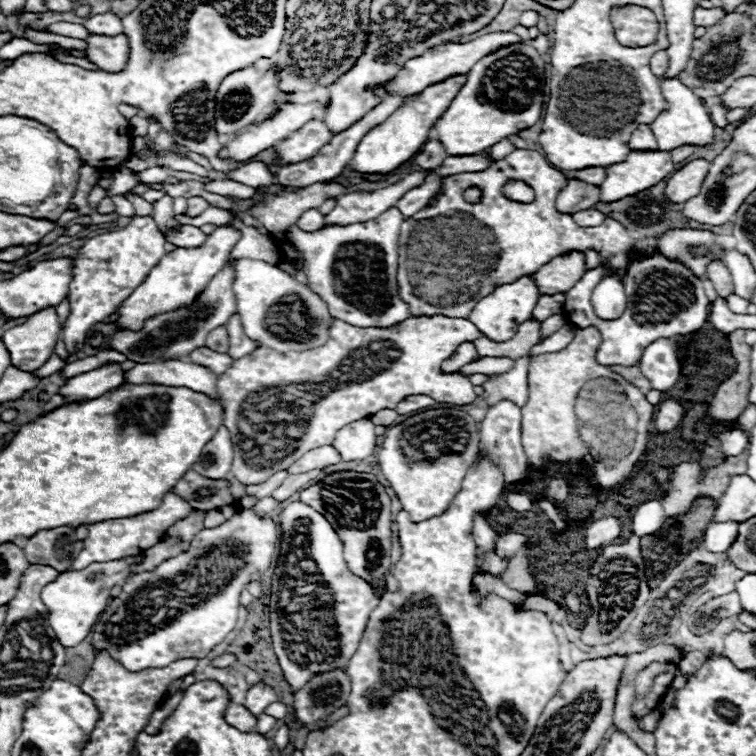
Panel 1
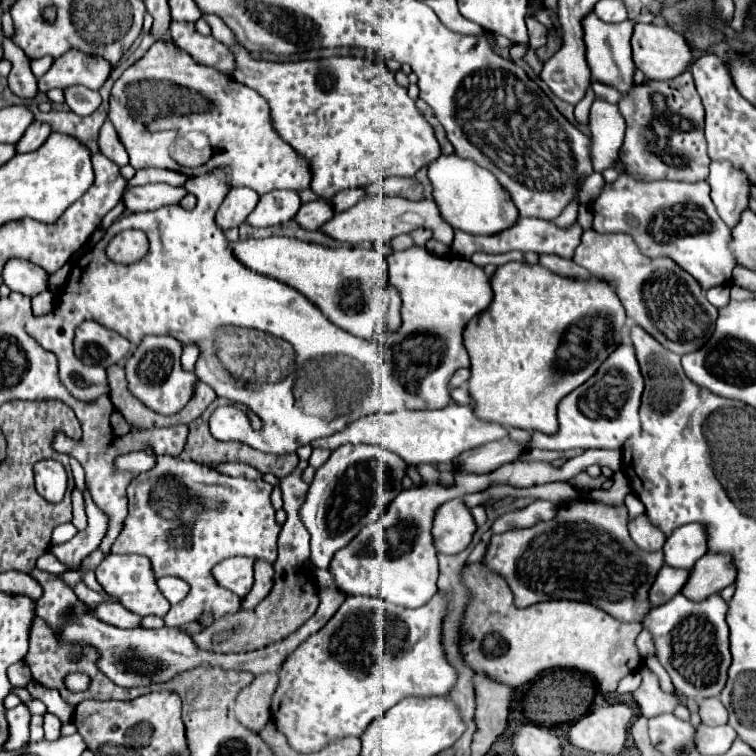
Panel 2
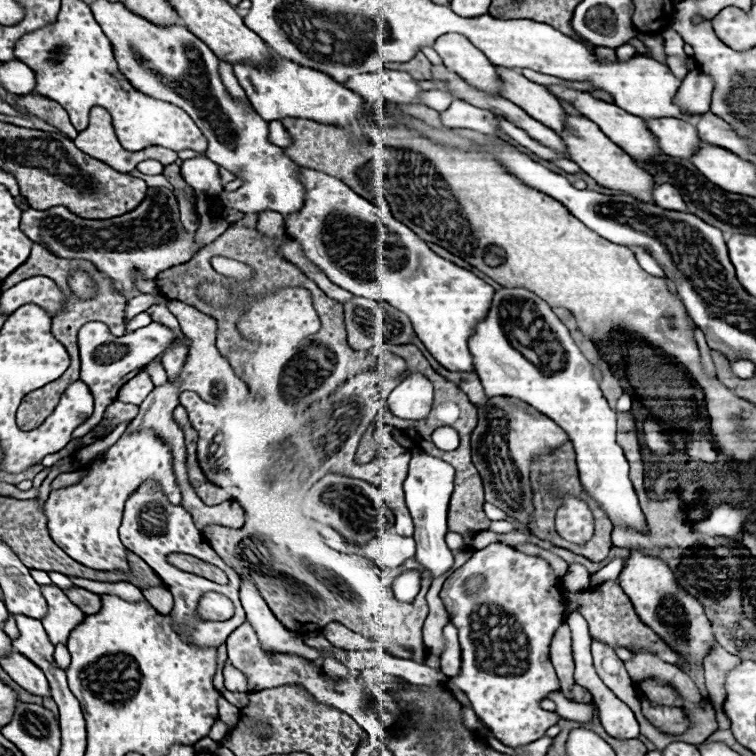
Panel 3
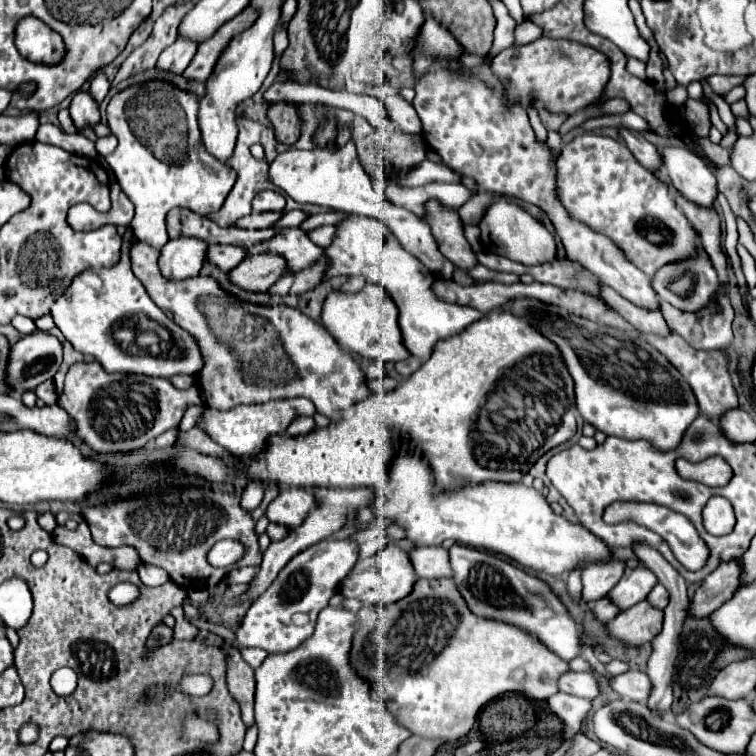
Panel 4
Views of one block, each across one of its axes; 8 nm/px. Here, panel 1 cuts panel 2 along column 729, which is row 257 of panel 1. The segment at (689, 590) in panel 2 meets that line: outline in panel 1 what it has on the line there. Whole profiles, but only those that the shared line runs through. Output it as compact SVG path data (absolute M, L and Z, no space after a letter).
M572 250L564 256L552 258L548 264L544 264L536 274L534 280L540 284L542 294L552 292L568 292L572 284L576 284L586 272L586 256L584 252Z

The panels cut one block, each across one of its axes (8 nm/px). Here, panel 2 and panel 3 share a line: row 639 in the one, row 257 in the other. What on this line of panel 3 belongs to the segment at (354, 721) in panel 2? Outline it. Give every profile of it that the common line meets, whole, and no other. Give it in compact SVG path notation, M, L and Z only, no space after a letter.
M302 168L302 182L306 184L306 204L302 212L294 216L286 216L286 234L292 240L298 240L304 248L304 254L334 282L336 286L352 292L354 296L388 302L396 310L404 312L418 338L426 346L426 350L452 372L472 372L474 360L468 350L468 338L476 332L480 320L486 318L492 298L496 290L486 284L482 278L464 270L438 254L434 254L424 240L414 236L408 226L392 218L392 214L384 214L382 208L364 200L356 192L352 192L344 182L310 168Z

